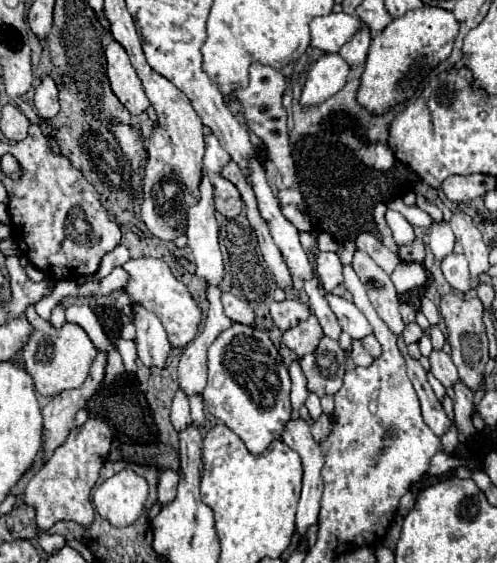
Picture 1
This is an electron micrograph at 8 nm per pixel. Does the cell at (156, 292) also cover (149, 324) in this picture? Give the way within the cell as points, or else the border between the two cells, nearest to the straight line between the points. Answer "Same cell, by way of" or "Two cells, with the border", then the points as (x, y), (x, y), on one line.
Two cells, with the border (133, 303), (143, 306), (147, 311), (154, 313), (159, 318), (167, 332), (172, 348)

